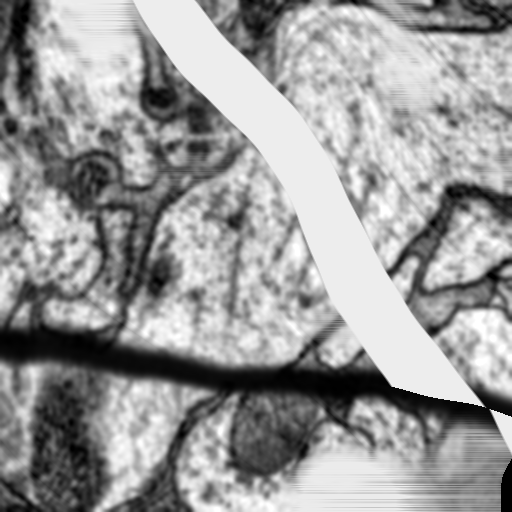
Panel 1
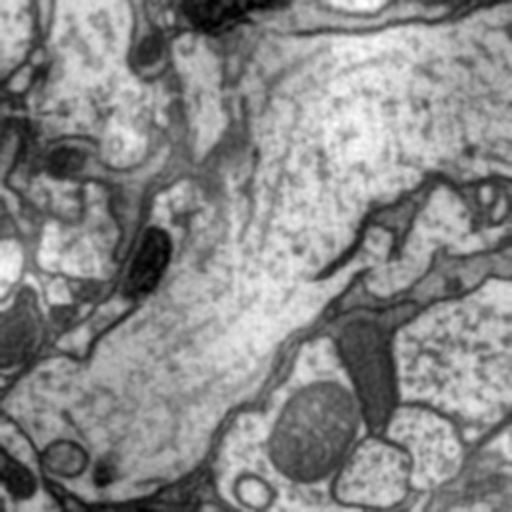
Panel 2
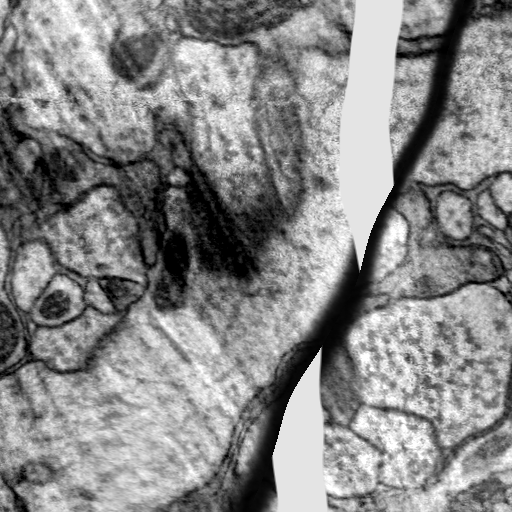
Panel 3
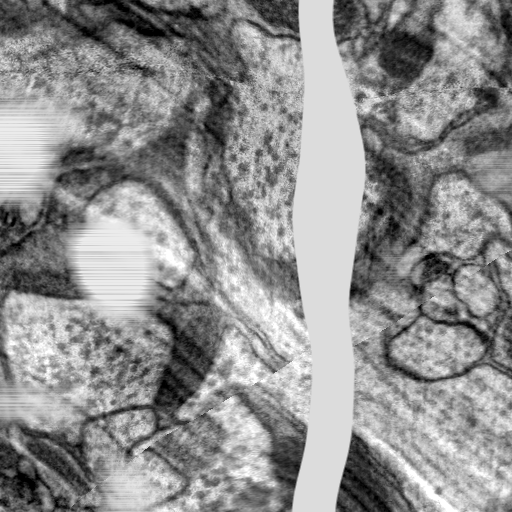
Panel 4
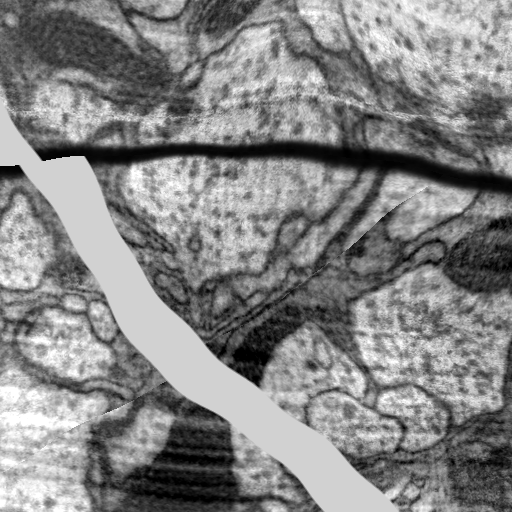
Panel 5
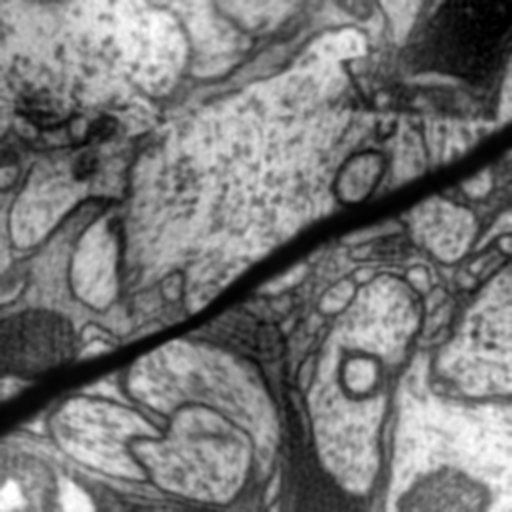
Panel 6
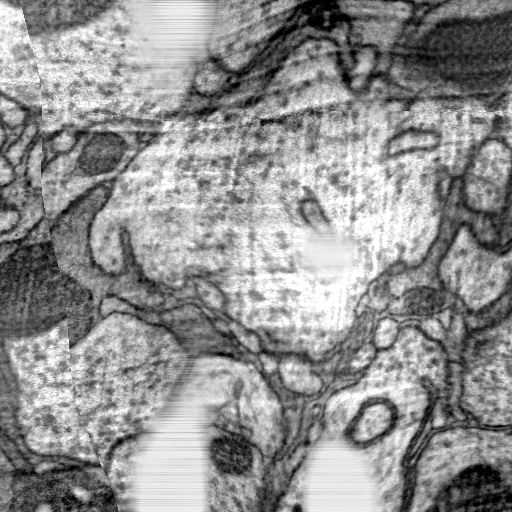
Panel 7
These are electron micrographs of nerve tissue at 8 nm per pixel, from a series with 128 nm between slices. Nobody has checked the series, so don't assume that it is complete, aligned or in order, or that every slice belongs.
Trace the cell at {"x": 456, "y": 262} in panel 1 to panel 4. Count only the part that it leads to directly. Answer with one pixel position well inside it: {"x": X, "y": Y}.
{"x": 29, "y": 205}

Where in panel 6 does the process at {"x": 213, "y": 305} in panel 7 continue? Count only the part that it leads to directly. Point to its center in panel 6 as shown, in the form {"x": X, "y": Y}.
{"x": 170, "y": 286}

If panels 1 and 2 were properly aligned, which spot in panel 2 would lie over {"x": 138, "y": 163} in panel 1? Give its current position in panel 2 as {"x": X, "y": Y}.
{"x": 132, "y": 136}

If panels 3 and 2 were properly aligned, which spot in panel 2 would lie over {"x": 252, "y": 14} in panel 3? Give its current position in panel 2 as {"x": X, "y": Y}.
{"x": 226, "y": 0}

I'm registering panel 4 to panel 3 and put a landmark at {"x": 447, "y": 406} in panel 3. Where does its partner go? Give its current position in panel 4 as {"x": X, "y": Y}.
{"x": 70, "y": 404}

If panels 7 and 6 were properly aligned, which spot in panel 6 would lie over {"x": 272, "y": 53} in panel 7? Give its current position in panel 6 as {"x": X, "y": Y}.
{"x": 312, "y": 38}

